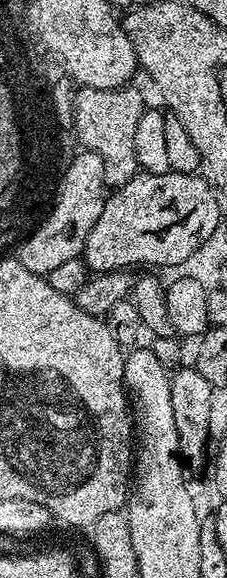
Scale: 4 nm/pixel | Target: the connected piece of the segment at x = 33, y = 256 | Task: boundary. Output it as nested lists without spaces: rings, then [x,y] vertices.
[[[88,151],[74,152],[69,166],[57,185],[57,195],[48,224],[45,224],[36,237],[33,237],[32,241],[21,250],[23,267],[27,267],[27,271],[48,275],[54,267],[82,256],[85,252],[87,235],[91,235],[91,227],[95,227],[100,213],[103,212],[106,196],[103,159]]]

